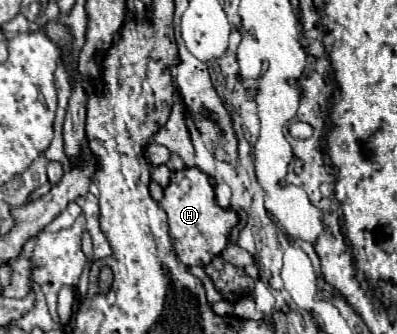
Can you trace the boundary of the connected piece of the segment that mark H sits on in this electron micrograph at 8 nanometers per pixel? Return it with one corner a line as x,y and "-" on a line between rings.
183,168
171,176
171,184
165,188
161,208
167,214
177,258
185,266
207,266
217,254
223,252
227,246
229,230
237,224
237,214
217,206
209,176
197,168

